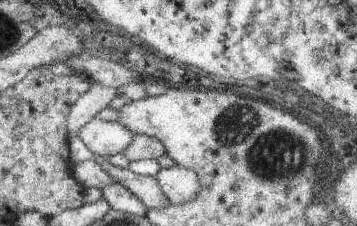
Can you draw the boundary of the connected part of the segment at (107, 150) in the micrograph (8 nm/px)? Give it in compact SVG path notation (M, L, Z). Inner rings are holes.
M94 118L79 131L81 141L97 156L122 154L131 143L135 133L118 121Z

